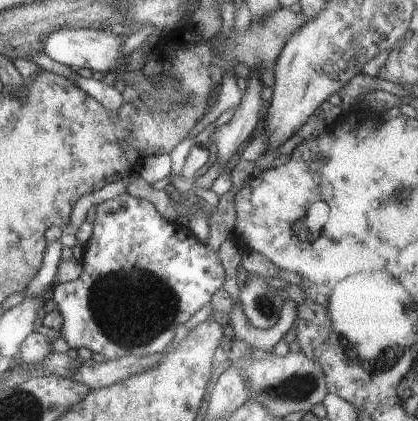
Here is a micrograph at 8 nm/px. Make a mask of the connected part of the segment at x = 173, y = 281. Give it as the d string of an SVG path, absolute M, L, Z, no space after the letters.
M123 193L112 200L108 200L95 208L96 218L93 224L93 234L91 239L84 244L82 256L82 275L73 282L55 284L51 288L52 299L54 300L59 312L63 315L64 323L60 328L62 338L67 341L71 348L89 348L93 353L103 354L106 360L120 359L133 355L136 357L144 357L155 353L163 353L169 349L170 343L176 335L176 331L182 328L182 325L189 321L191 316L201 310L203 306L210 304L213 295L222 288L225 282L225 270L221 265L218 252L209 245L201 244L196 240L195 235L189 230L187 223L169 222L163 218L159 211L145 199L131 196L129 193Z

